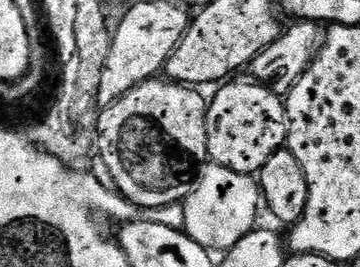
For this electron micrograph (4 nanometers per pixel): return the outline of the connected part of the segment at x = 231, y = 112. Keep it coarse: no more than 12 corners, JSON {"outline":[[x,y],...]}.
{"outline":[[226,81],[209,162],[254,175],[288,143],[283,96]]}

